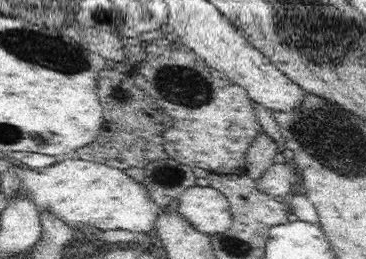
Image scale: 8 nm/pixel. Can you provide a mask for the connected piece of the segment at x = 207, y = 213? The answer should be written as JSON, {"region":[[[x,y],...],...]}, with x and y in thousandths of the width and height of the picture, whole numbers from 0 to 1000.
{"region":[[[530,714],[486,757],[484,830],[546,903],[568,915],[623,896],[637,861],[637,815],[617,761],[571,718]]]}

